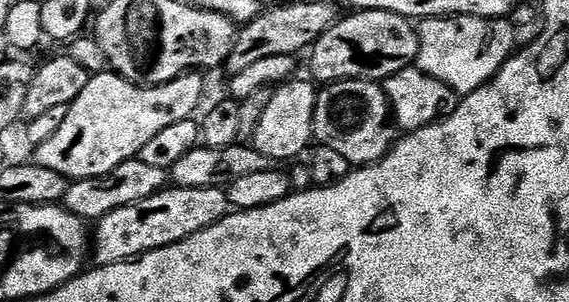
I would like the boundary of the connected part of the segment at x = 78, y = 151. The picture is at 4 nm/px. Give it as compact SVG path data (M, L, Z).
M115 71L89 76L86 87L82 87L82 95L78 95L78 99L74 99L68 106L68 114L66 119L62 119L62 127L50 139L46 139L46 143L35 146L35 164L50 167L52 171L58 171L69 179L79 179L106 175L114 171L118 163L139 158L142 147L146 147L146 143L150 143L154 135L171 127L173 123L189 120L195 114L192 112L199 107L200 100L204 97L204 81L199 76L199 72L189 71L165 85L137 83Z

